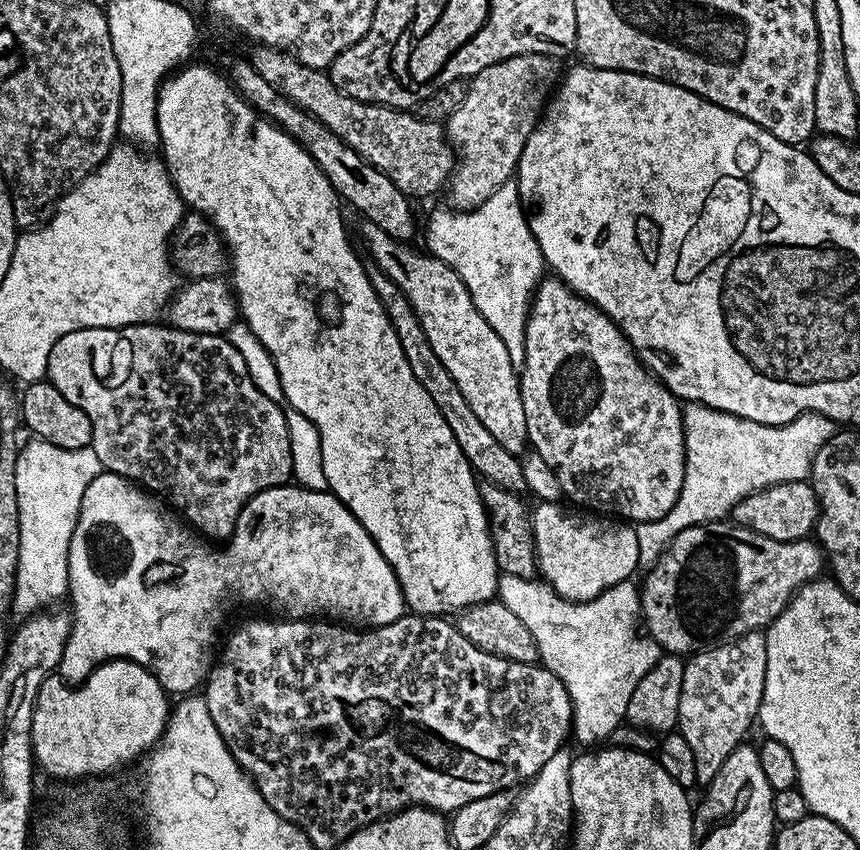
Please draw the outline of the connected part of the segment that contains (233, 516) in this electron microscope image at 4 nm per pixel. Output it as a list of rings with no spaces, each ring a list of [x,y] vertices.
[[[149,322],[131,324],[125,328],[87,328],[62,334],[62,338],[54,342],[54,350],[50,350],[46,379],[65,396],[66,402],[74,402],[74,406],[78,406],[78,410],[82,410],[82,414],[90,418],[92,427],[90,446],[94,454],[98,454],[98,462],[103,471],[125,476],[128,480],[143,486],[149,493],[159,494],[197,533],[205,537],[213,536],[208,537],[213,541],[224,542],[231,537],[232,531],[236,528],[236,519],[240,517],[240,511],[248,505],[250,497],[257,496],[268,488],[287,485],[293,479],[292,435],[286,426],[285,409],[279,408],[276,405],[279,403],[273,397],[258,390],[258,386],[250,378],[246,362],[242,362],[242,354],[238,354],[238,350],[234,350],[232,343],[223,335],[194,334],[161,324]]]

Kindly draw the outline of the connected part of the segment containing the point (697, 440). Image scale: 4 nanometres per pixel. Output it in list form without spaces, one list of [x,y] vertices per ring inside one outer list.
[[[688,402],[682,408],[684,414],[684,445],[686,446],[686,470],[682,490],[678,494],[678,502],[661,520],[646,520],[635,525],[638,534],[639,567],[647,570],[656,563],[657,558],[668,548],[668,543],[682,530],[695,524],[720,522],[731,513],[742,498],[754,494],[758,490],[768,488],[772,484],[808,480],[814,454],[822,450],[822,446],[838,431],[837,425],[829,416],[817,412],[803,412],[785,424],[759,424],[750,422],[741,416],[719,412],[699,402]]]

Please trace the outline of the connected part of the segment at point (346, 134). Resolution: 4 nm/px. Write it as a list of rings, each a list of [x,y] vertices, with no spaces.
[[[256,44],[252,46],[253,50],[248,54],[248,59],[262,78],[274,86],[287,100],[293,100],[299,108],[306,110],[322,126],[329,128],[342,142],[346,142],[356,151],[370,166],[382,170],[398,190],[402,190],[404,195],[409,198],[415,196],[432,196],[436,191],[443,189],[452,178],[452,170],[456,167],[456,157],[454,149],[448,142],[446,128],[443,123],[434,120],[422,120],[419,115],[413,114],[408,110],[397,110],[395,108],[386,108],[382,104],[369,104],[366,100],[355,100],[352,96],[347,96],[332,81],[331,75],[327,71],[319,68],[311,68],[302,62],[298,62],[289,52],[281,52],[280,49],[268,45]]]

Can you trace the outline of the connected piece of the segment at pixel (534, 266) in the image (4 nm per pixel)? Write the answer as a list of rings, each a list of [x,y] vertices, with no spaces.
[[[515,183],[498,186],[486,202],[471,210],[436,212],[428,220],[427,251],[446,262],[470,290],[478,314],[502,338],[512,363],[524,363],[526,322],[532,293],[546,272],[544,255],[528,225],[524,204]]]

